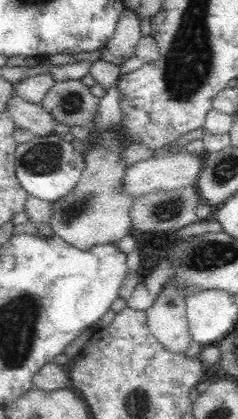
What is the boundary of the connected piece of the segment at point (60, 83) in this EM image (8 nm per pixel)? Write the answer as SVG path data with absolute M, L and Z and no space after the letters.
M68 78L56 81L41 105L53 114L56 122L80 125L98 111L99 102L82 78Z

